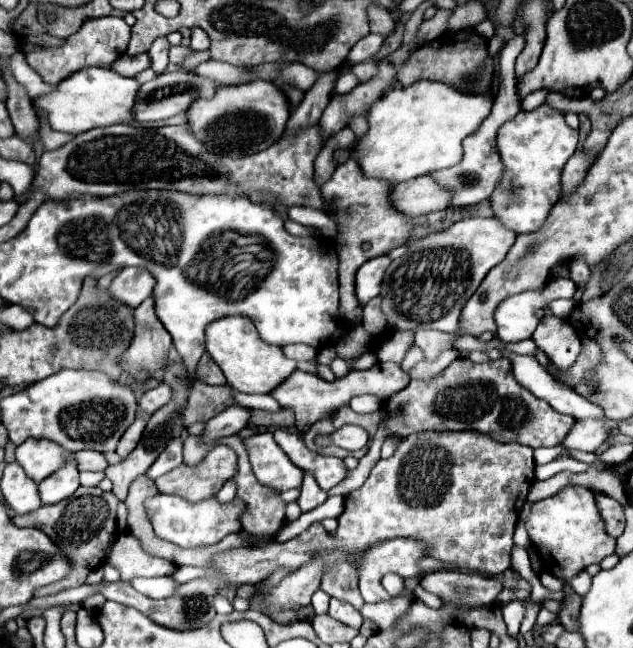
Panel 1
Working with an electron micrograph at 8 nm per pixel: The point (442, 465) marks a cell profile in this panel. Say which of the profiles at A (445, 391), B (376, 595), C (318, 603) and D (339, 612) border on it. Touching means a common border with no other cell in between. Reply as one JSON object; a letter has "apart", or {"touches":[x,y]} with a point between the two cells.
{"A":{"touches":[469,430]},"B":{"touches":[373,546]},"C":{"touches":[325,592]},"D":{"touches":[346,602]}}

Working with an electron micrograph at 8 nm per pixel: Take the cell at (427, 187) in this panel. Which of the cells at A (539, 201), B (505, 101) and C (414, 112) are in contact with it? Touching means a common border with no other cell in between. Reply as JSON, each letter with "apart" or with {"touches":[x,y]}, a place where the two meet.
{"A":"apart","B":{"touches":[443,187]},"C":{"touches":[410,178]}}

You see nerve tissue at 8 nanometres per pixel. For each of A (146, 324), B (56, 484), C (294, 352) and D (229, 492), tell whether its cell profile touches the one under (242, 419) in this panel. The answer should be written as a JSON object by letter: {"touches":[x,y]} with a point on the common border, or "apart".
{"A":"apart","B":"apart","C":"apart","D":"apart"}

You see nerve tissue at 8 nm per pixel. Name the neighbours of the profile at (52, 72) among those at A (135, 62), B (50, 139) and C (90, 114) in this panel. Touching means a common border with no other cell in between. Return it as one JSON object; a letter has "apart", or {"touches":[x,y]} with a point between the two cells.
{"A":{"touches":[118,58]},"B":"apart","C":{"touches":[79,70]}}

